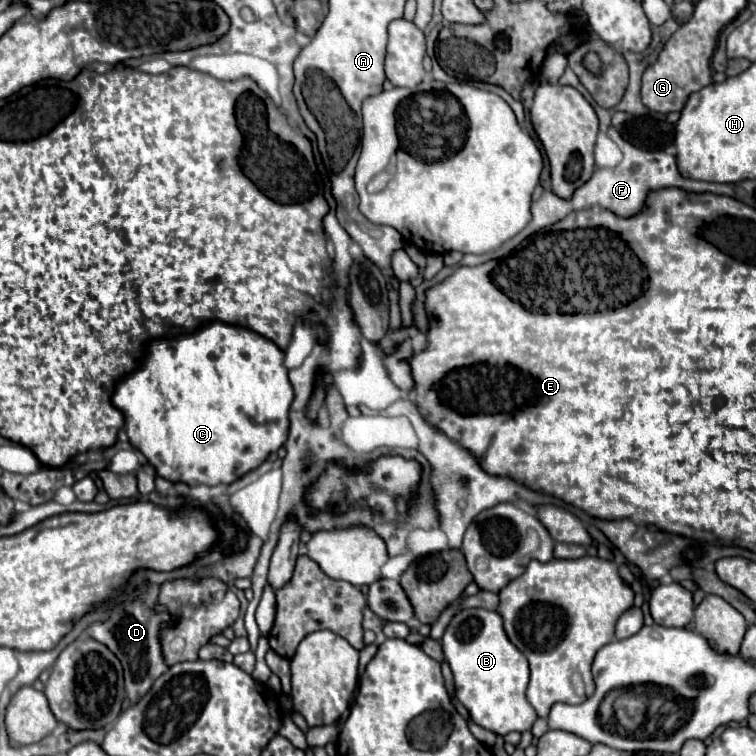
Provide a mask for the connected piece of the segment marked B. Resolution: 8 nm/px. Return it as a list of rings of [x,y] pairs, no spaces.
[[[484,608],[460,610],[450,620],[440,642],[444,658],[454,674],[456,696],[478,726],[498,736],[506,736],[508,732],[526,732],[532,728],[538,716],[526,700],[526,686],[530,680],[528,660],[508,640],[498,612]]]

